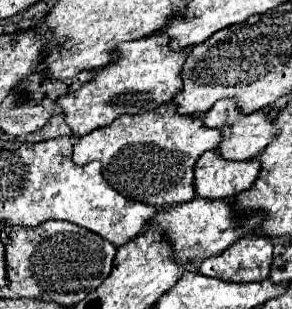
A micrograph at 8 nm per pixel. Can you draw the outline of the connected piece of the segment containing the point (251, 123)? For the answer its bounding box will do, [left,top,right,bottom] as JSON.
[202,101,276,161]

